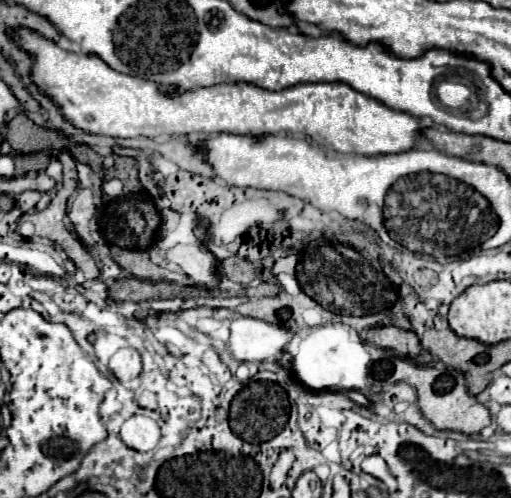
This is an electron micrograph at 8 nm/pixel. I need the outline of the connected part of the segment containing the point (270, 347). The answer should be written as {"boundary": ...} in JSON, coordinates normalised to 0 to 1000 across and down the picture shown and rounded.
{"boundary":[[[464,639],[452,647],[452,715],[476,727],[515,727],[546,719],[569,667],[546,651],[523,651],[499,639]]]}

